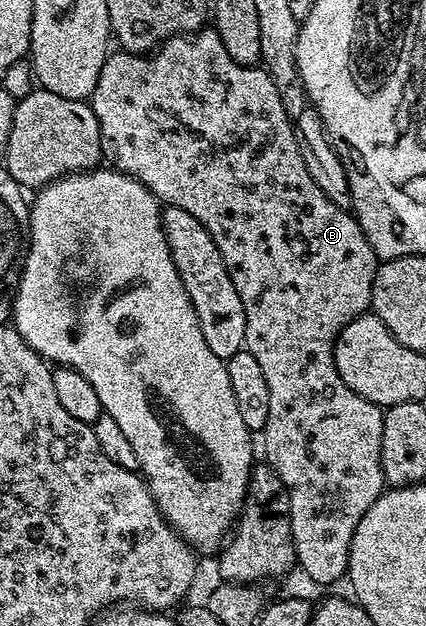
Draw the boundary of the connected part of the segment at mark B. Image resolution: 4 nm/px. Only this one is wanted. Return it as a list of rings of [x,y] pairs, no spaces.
[[[203,29],[189,35],[173,35],[161,47],[150,53],[135,53],[121,49],[107,54],[104,65],[100,69],[100,77],[96,81],[96,89],[89,97],[90,108],[96,113],[96,121],[100,125],[102,153],[107,160],[114,159],[113,166],[140,181],[158,199],[159,204],[166,207],[179,207],[184,213],[192,213],[204,229],[216,241],[216,249],[220,249],[220,257],[224,257],[224,265],[228,269],[228,277],[232,277],[232,285],[236,285],[236,293],[240,293],[240,301],[244,305],[244,321],[246,322],[245,350],[256,357],[260,369],[264,369],[264,381],[268,381],[268,425],[260,432],[262,451],[266,454],[265,466],[270,467],[284,481],[288,489],[288,505],[292,521],[292,541],[298,558],[297,566],[314,583],[334,583],[347,574],[350,566],[350,546],[352,537],[368,509],[380,498],[387,486],[386,478],[380,465],[380,441],[384,437],[383,408],[372,401],[364,401],[340,377],[334,360],[334,346],[338,335],[356,317],[367,314],[371,310],[372,281],[378,272],[380,262],[378,254],[372,249],[368,237],[360,229],[358,220],[345,207],[338,207],[312,181],[312,173],[302,160],[298,142],[294,136],[294,124],[290,122],[284,109],[284,101],[280,101],[280,93],[272,81],[272,77],[261,65],[237,63],[228,57],[228,49],[220,41],[218,32]]]

